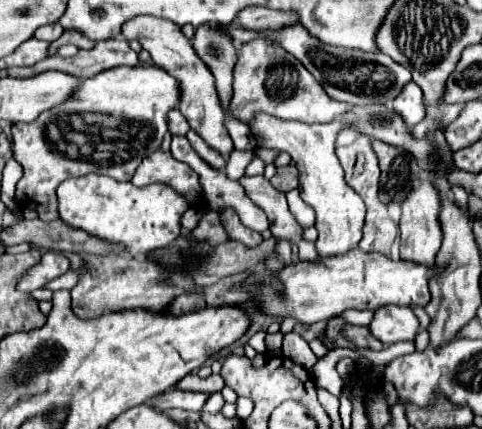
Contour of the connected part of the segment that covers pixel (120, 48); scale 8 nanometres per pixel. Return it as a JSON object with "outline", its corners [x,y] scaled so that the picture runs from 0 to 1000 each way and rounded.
{"outline":[[[224,91],[199,100],[199,110],[187,119],[166,119],[154,133],[95,133],[91,142],[66,152],[66,161],[71,175],[91,161],[129,161],[162,179],[191,179],[249,152],[286,152],[282,119],[274,119],[253,91]]]}

